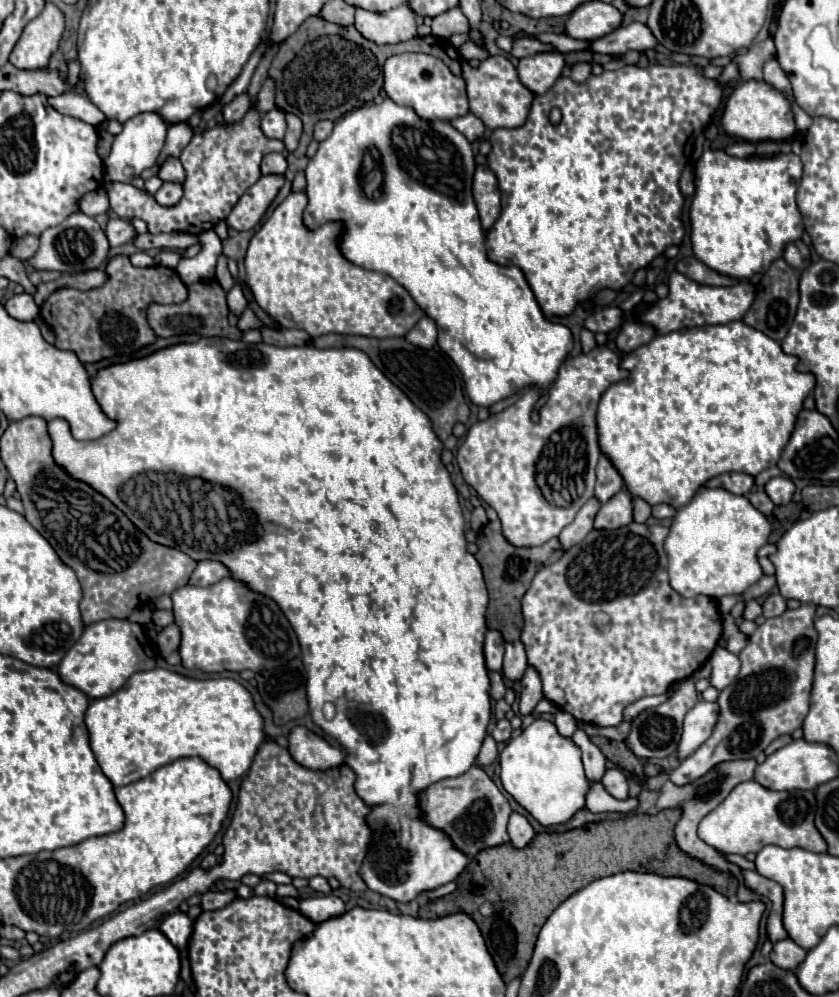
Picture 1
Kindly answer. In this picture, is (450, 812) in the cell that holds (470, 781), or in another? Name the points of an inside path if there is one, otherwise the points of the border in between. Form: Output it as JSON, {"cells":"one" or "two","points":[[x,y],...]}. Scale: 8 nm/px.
{"cells":"one","points":[[467,799]]}

